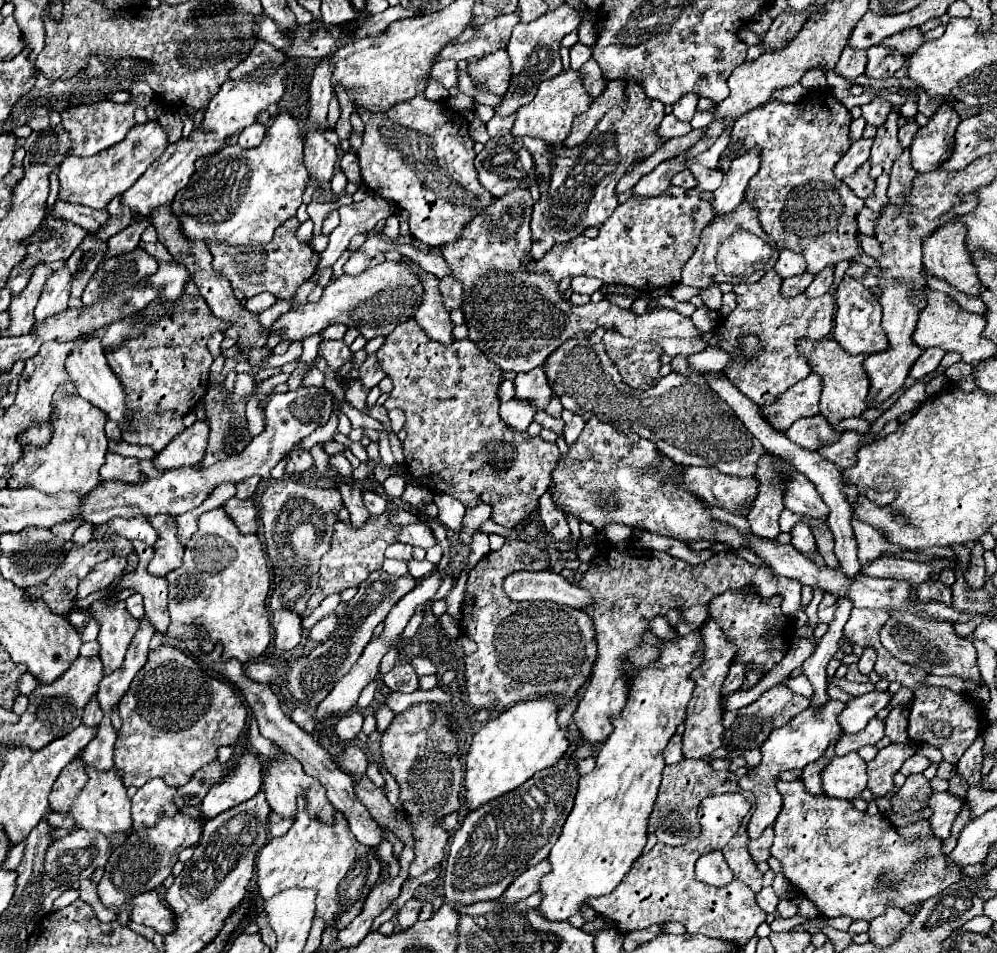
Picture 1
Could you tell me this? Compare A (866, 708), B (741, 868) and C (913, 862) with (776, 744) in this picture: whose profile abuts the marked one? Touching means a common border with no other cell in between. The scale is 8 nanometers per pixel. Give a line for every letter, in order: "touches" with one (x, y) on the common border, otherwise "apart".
A: touches (838, 720)
B: touches (752, 812)
C: touches (781, 802)

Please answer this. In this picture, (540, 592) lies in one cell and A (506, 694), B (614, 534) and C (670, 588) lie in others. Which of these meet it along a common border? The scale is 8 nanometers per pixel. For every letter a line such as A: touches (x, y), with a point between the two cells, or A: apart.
A: touches (534, 600)
B: apart
C: touches (590, 595)

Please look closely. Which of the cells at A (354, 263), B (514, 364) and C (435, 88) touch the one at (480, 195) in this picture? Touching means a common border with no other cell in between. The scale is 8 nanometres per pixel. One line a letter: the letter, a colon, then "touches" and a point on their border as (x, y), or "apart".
A: apart
B: touches (469, 221)
C: touches (431, 100)

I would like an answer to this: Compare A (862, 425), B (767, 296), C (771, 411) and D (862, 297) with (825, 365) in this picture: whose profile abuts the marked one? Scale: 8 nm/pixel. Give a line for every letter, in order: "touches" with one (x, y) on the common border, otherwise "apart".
A: touches (846, 418)
B: touches (802, 354)
C: touches (821, 388)
D: touches (844, 349)

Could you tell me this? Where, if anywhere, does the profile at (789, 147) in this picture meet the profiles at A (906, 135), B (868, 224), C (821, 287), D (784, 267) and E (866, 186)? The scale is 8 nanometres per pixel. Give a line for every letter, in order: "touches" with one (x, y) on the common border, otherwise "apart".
A: apart
B: touches (855, 219)
C: touches (825, 267)
D: touches (799, 254)
E: touches (852, 190)

